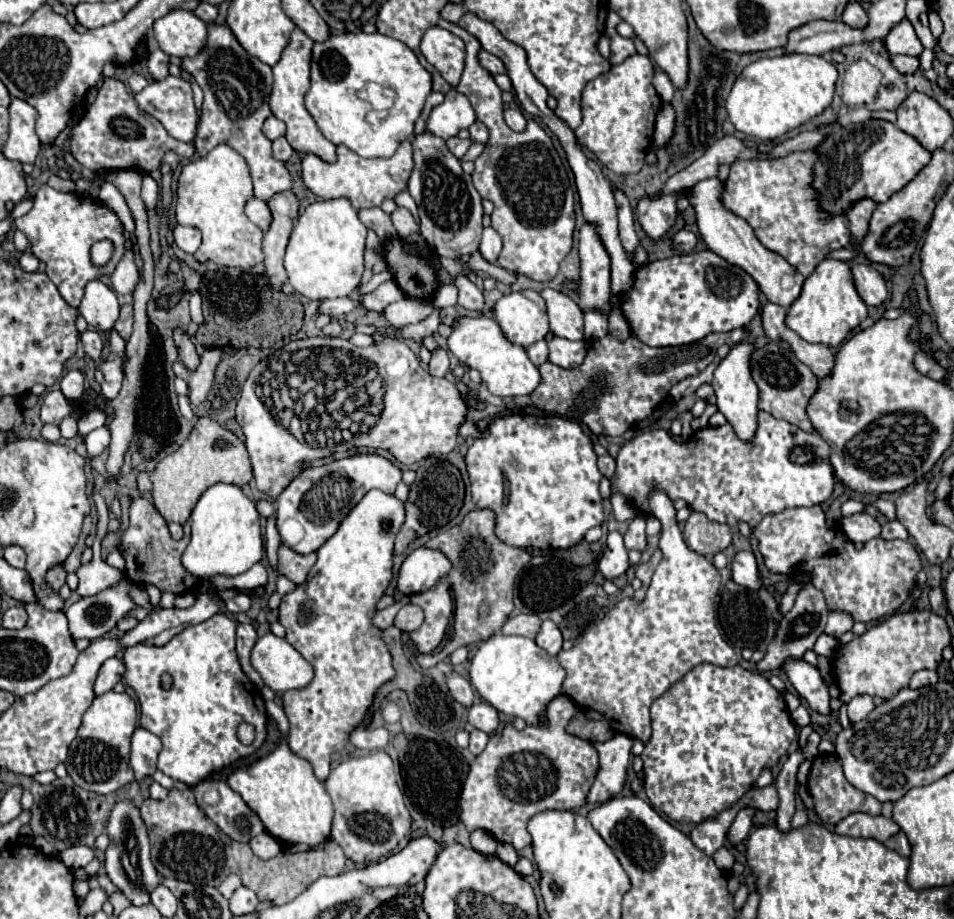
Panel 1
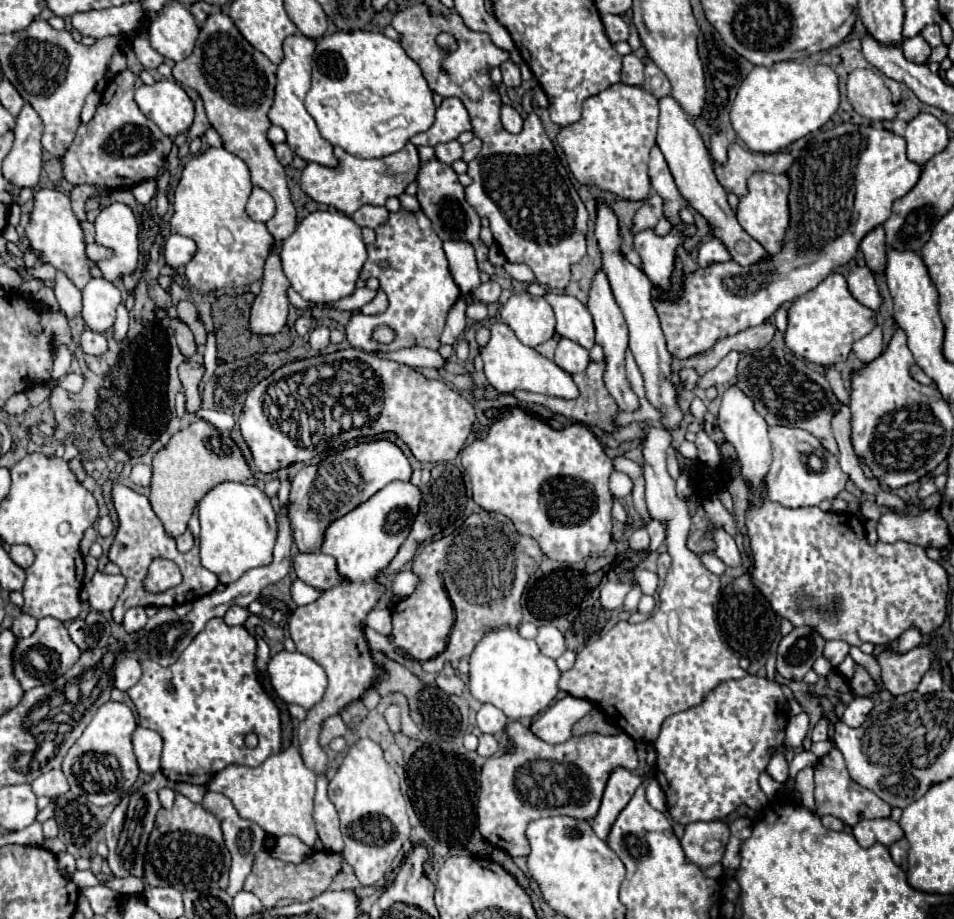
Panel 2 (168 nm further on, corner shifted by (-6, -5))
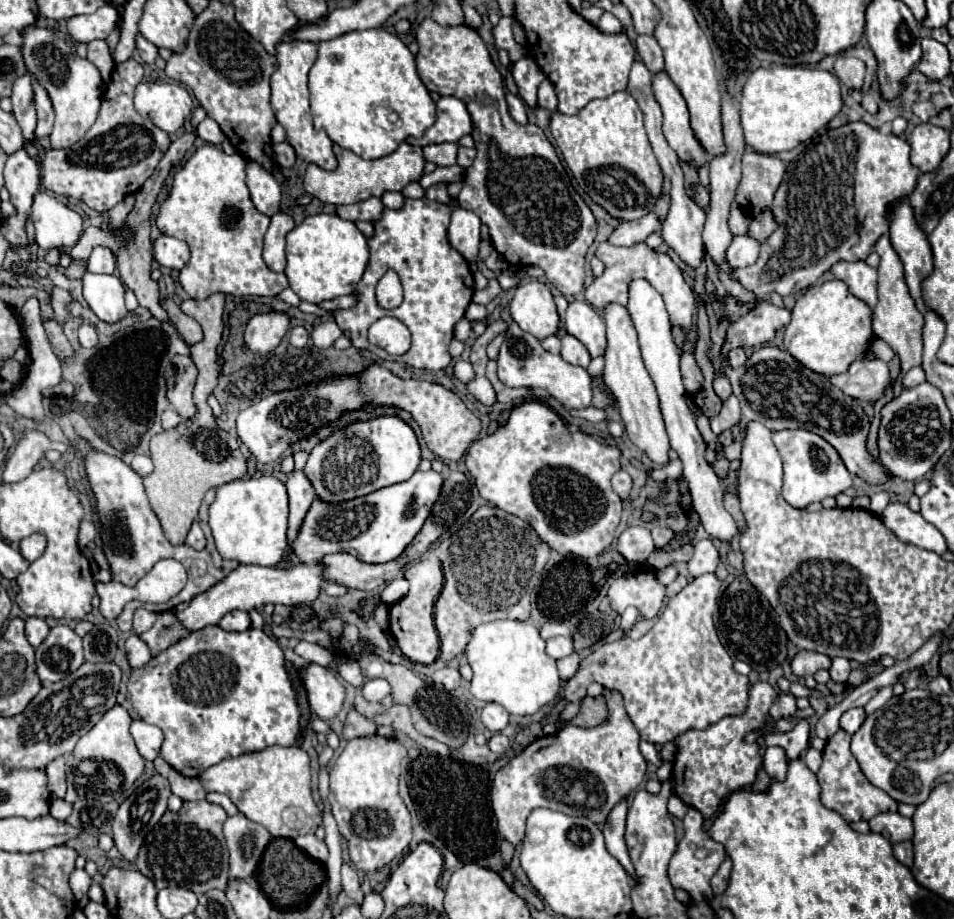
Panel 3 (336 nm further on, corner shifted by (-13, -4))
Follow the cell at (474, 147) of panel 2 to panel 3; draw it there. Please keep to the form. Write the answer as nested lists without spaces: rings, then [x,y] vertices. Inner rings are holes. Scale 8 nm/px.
[[[459,145],[459,151],[457,151],[457,163],[461,167],[469,167],[475,159],[475,149],[467,149],[467,147],[461,147]]]

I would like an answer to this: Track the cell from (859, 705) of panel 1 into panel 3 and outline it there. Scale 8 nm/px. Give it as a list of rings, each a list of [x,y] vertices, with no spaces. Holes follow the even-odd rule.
[[[861,707],[857,709],[847,709],[847,713],[843,713],[843,717],[839,719],[839,727],[847,733],[855,733],[865,721],[865,711]]]

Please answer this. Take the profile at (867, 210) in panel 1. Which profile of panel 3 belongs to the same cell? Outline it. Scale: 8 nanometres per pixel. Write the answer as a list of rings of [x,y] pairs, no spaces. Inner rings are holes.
[[[883,235],[877,245],[875,251],[881,257],[879,263],[879,303],[873,309],[873,331],[875,337],[883,339],[893,353],[901,359],[901,369],[913,369],[917,365],[921,365],[921,353],[923,353],[923,315],[915,305],[915,299],[909,293],[909,287],[905,283],[905,271],[903,271],[903,263],[899,259],[899,255],[895,253],[889,235]]]

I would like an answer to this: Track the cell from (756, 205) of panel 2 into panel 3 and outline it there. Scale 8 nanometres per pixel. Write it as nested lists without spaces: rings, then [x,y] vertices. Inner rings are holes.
[[[765,211],[765,213],[761,213],[759,217],[755,217],[755,219],[751,221],[749,235],[755,237],[759,243],[763,243],[775,229],[777,229],[777,223],[775,223],[771,211]]]

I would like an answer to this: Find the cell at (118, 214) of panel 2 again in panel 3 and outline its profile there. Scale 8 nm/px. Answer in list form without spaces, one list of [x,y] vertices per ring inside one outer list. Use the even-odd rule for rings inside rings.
[[[95,247],[89,257],[89,273],[113,273],[115,255],[107,247]]]

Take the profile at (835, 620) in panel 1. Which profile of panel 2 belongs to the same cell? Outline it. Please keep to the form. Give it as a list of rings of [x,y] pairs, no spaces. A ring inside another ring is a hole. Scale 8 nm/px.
[[[832,640],[832,642],[826,642],[824,646],[824,656],[832,662],[832,666],[836,668],[836,664],[840,664],[846,656],[848,656],[848,642],[844,640]]]

